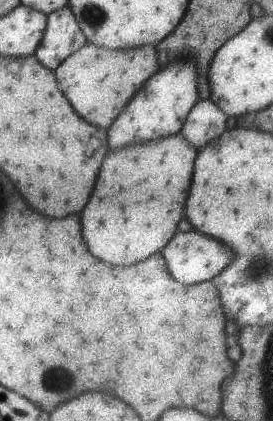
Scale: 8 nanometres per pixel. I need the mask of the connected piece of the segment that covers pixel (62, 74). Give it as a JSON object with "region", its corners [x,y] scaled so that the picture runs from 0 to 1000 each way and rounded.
{"region":[[[322,102],[231,138],[198,171],[212,209],[227,214],[234,233],[256,242],[271,266],[322,295],[388,309],[520,197],[568,173],[579,157],[575,128],[557,109],[454,119],[392,116]]]}

